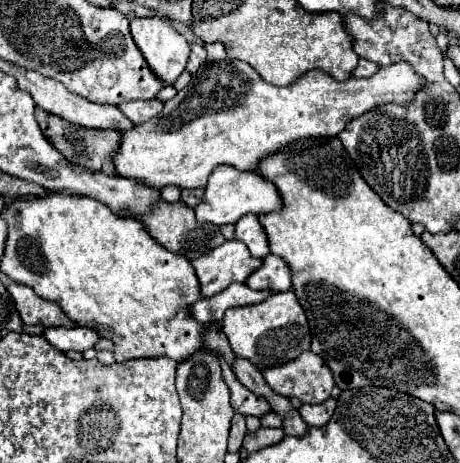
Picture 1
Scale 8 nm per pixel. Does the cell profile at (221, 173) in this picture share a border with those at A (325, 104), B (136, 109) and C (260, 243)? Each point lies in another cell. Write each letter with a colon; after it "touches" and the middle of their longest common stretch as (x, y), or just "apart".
A: touches (232, 166)
B: apart
C: touches (244, 215)

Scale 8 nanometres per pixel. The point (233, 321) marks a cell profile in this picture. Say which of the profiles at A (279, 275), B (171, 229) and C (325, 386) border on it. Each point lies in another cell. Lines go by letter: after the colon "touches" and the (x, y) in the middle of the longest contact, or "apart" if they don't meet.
A: touches (281, 291)
B: apart
C: touches (286, 362)

